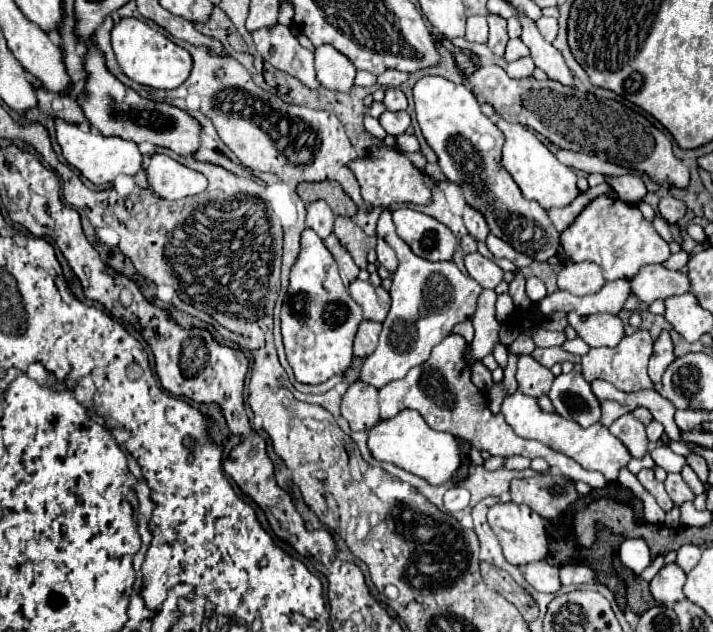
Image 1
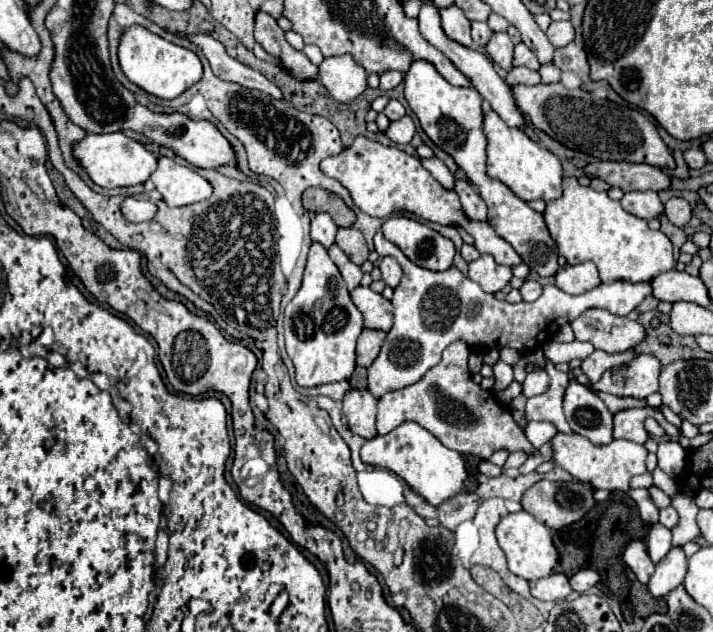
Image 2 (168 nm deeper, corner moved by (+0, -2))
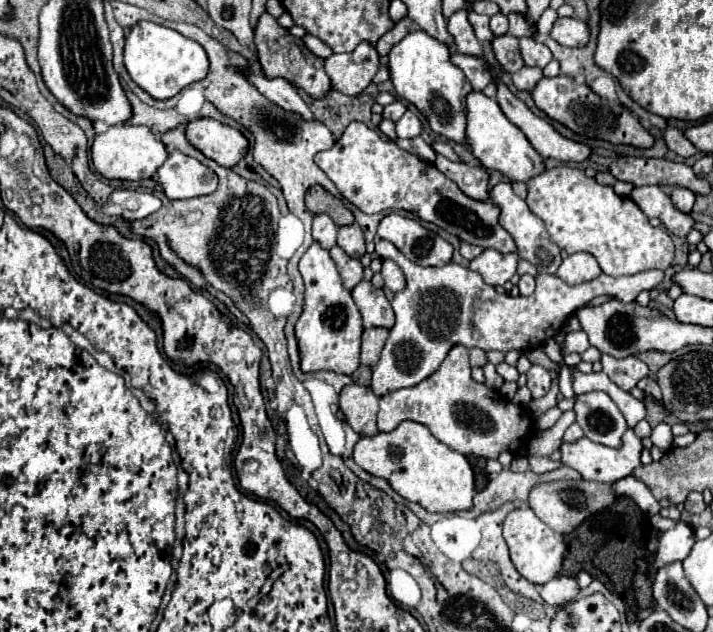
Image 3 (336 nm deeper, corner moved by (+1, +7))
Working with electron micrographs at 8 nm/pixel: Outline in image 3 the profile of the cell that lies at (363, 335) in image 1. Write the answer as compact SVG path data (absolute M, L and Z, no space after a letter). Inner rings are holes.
M386 328L364 330L364 334L362 334L362 356L360 356L364 366L374 366L376 360L380 360L380 352L382 352L386 340L388 340Z

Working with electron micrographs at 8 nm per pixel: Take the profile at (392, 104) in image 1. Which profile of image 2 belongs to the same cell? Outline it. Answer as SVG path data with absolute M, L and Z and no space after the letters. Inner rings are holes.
M391 99L391 101L387 103L387 107L383 109L383 113L385 113L391 121L395 121L395 119L401 119L401 117L405 115L405 107L403 107L397 99Z

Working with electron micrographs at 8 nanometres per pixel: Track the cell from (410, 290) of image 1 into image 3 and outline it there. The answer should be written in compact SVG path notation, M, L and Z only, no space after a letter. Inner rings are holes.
M382 238L376 242L376 254L394 260L406 276L406 288L392 300L396 324L390 330L390 338L386 340L378 364L372 368L372 392L376 396L420 384L440 368L442 360L458 344L466 348L500 350L504 354L510 350L534 350L556 336L564 318L592 298L614 296L620 302L634 302L642 290L656 288L664 278L662 270L644 270L620 278L600 274L590 282L570 286L558 276L538 274L532 296L512 298L510 292L496 292L492 286L484 284L480 274L460 264L450 262L442 268L422 268L410 262L392 242Z

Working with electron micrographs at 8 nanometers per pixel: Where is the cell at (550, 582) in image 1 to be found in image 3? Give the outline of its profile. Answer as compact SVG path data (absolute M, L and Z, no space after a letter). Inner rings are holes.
M556 576L548 584L540 586L540 596L544 598L546 604L550 604L556 610L572 602L578 596L578 592L580 592L580 586L576 578L570 578L570 576Z

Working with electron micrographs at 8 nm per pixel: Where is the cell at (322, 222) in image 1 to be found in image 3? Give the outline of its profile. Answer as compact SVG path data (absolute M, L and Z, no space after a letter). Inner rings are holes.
M316 214L314 224L312 224L312 236L322 248L330 250L336 244L338 226L332 222L332 218L328 214Z

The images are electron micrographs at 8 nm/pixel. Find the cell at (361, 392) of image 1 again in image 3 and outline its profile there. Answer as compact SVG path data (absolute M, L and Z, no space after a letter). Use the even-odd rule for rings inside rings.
M358 384L344 386L340 392L338 406L354 432L358 432L360 436L378 434L378 428L376 428L378 396L370 388L358 386Z

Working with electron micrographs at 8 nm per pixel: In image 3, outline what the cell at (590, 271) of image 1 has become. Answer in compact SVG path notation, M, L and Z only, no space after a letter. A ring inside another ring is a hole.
M586 252L570 254L568 258L562 260L562 264L556 272L556 276L568 284L582 284L582 282L588 282L600 274L602 274L602 270L600 270L596 258Z

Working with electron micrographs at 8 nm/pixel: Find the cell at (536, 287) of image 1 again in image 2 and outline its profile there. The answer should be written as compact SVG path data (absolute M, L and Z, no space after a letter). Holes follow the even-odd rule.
M527 279L519 291L521 291L523 301L535 301L535 299L539 299L539 295L543 293L543 287L541 287L537 281Z

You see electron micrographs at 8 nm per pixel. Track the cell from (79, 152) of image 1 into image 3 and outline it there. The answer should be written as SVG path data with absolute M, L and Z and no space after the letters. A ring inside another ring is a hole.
M114 124L104 132L96 134L92 144L92 164L104 178L110 180L146 180L156 174L156 170L166 162L168 150L148 128Z

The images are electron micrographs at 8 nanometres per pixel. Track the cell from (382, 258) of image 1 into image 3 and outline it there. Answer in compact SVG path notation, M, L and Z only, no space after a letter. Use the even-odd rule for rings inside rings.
M382 260L382 272L380 274L384 278L386 288L390 288L394 294L404 290L406 280L404 280L404 274L402 274L402 270L398 268L398 264L394 260Z

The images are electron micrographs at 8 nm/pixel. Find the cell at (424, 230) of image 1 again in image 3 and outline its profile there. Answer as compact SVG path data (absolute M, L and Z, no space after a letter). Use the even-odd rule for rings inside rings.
M396 212L382 218L378 236L392 242L408 260L420 266L444 266L452 260L452 244Z

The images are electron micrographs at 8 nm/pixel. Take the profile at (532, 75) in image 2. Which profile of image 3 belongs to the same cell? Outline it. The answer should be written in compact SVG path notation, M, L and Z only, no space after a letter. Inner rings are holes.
M524 66L522 70L512 74L512 82L518 90L534 90L534 86L538 84L538 80L542 78L542 70L540 68L528 68Z

